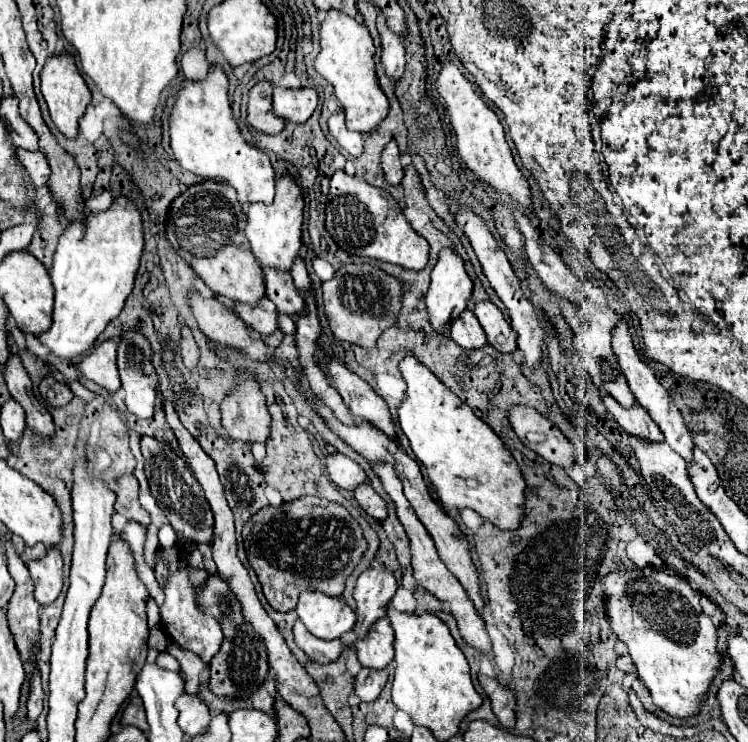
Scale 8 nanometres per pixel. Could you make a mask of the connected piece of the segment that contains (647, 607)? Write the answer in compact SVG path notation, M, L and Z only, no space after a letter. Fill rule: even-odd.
M652 568L642 570L618 570L604 576L602 582L606 594L604 594L604 606L606 606L606 620L610 622L612 632L628 646L628 654L638 670L640 680L646 684L646 688L652 694L652 700L658 708L668 712L670 716L692 716L698 712L698 698L702 698L714 676L720 668L720 654L716 650L716 626L712 620L702 612L700 598L692 590L686 578L680 578L676 574L668 572L656 572Z

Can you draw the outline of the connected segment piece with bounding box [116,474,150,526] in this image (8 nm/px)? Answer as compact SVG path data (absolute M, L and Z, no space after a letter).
M128 474L118 478L118 498L116 498L116 512L126 516L128 520L134 520L142 526L150 524L150 514L138 504L138 480Z

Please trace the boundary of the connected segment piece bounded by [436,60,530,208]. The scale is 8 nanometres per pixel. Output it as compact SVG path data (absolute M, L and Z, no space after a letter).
M444 60L444 66L438 76L436 86L438 86L438 94L444 98L444 102L448 106L450 120L452 120L452 126L454 126L456 138L458 138L458 144L456 144L458 154L462 156L466 166L476 174L476 178L490 184L494 190L506 192L514 200L518 200L522 206L530 208L528 182L512 158L510 146L506 144L506 138L504 138L504 128L502 128L496 112L476 94L470 80L456 68L456 64L452 60Z

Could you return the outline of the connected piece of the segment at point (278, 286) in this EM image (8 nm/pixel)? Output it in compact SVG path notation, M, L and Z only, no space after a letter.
M264 272L266 280L266 296L276 304L278 314L288 314L288 316L304 316L306 312L306 302L304 298L298 296L292 280L284 284L280 276L272 276L272 272Z

